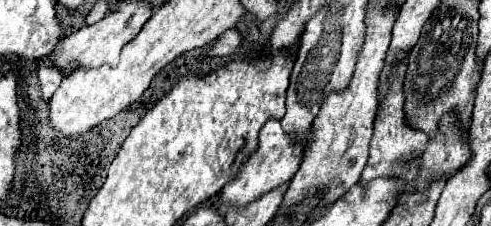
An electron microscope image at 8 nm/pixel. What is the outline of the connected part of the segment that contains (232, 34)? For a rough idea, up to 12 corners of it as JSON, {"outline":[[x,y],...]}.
{"outline":[[237,29],[223,31],[205,55],[233,55],[239,51],[241,35]]}

